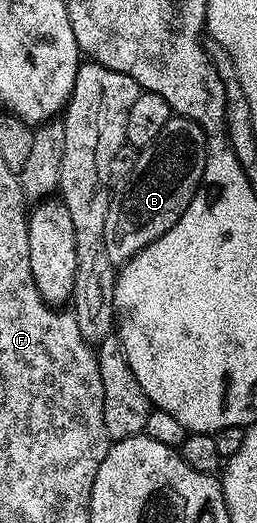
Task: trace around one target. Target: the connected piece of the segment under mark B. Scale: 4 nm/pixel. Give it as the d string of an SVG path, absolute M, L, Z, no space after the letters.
M172 115L158 138L138 150L136 163L121 182L122 190L117 190L108 207L108 219L104 219L104 247L111 266L125 265L184 215L184 207L188 207L202 182L207 144L207 130L192 119Z

